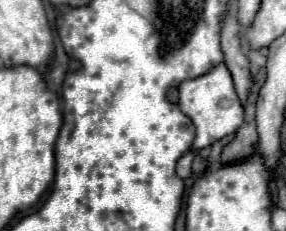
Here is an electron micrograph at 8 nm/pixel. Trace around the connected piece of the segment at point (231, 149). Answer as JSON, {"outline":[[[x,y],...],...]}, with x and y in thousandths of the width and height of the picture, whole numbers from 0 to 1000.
{"outline":[[[920,303],[899,320],[892,355],[885,355],[885,381],[878,381],[878,407],[871,407],[871,433],[857,450],[857,528],[836,545],[836,563],[822,571],[822,597],[815,615],[801,615],[787,641],[780,641],[780,667],[773,667],[773,701],[780,710],[801,710],[801,701],[822,701],[822,693],[843,693],[857,675],[871,675],[892,641],[899,641],[899,545],[892,545],[892,424],[899,424],[899,390],[913,372],[913,355],[899,346],[920,346]]]}

